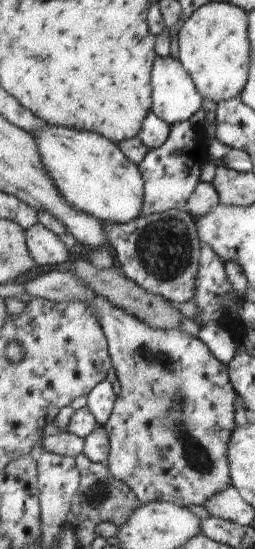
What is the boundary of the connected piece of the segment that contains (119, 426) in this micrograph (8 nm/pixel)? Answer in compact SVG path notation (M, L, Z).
M50 271L36 276L25 289L33 297L56 303L86 301L103 328L121 392L107 423L103 425L110 439L108 471L127 484L141 505L153 501L175 503L183 507L203 505L213 495L232 484L229 478L231 430L235 428L235 394L229 366L219 362L204 342L175 329L154 329L131 313L115 307L110 300L96 295L79 277L68 272Z

